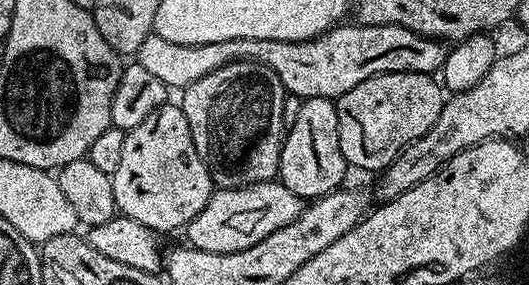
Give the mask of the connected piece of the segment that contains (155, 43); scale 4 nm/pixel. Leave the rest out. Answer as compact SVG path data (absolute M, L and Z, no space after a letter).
M363 23L354 27L346 26L331 27L324 34L299 43L271 39L229 39L184 45L176 41L164 41L164 37L151 33L139 48L136 62L144 65L144 69L153 73L159 81L164 81L168 89L184 89L200 81L200 77L208 77L208 73L243 59L268 65L268 69L280 77L284 89L301 100L324 97L336 101L348 93L348 89L356 89L360 81L368 81L368 77L401 71L425 75L438 73L446 60L448 47L445 42L425 39L420 33L412 33L412 29L404 29L400 25Z

